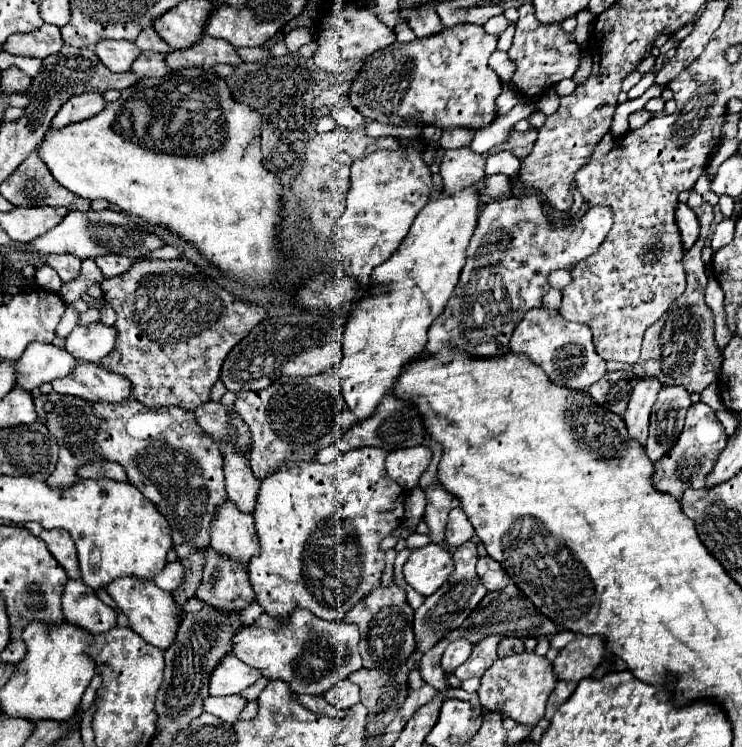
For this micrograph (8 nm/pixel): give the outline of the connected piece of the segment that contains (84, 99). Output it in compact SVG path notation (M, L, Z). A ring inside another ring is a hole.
M83 92L77 94L73 98L69 98L65 102L65 106L61 106L61 110L57 112L57 116L51 122L51 128L63 128L67 124L73 124L77 120L85 120L91 118L95 114L99 114L105 108L105 98L101 92Z

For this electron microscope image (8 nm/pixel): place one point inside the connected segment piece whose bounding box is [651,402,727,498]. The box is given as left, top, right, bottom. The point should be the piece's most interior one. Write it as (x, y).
(703, 437)

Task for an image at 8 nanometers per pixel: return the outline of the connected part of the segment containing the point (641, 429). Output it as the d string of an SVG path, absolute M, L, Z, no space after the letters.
M643 378L637 382L629 406L623 414L625 426L629 430L629 436L645 446L647 440L647 426L649 426L649 416L657 398L657 392L661 388L661 382L657 378Z

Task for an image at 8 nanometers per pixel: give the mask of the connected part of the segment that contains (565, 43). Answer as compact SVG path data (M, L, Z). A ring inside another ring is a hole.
M523 4L519 8L519 22L515 28L513 46L509 48L507 54L509 54L511 62L515 62L515 66L517 66L511 82L519 90L519 94L529 100L537 100L557 82L571 78L577 72L579 58L581 58L581 50L575 44L573 36L563 32L563 28L559 24L541 24L535 18L533 4Z

